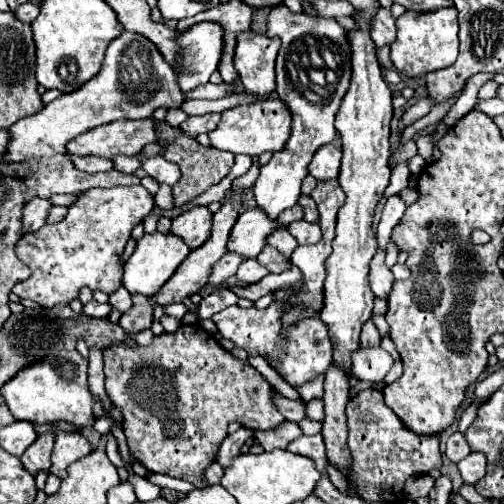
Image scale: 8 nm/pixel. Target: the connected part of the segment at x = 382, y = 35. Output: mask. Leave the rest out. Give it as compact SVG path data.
M380 7L376 17L372 17L372 41L376 47L390 45L396 39L396 19L392 17L390 9Z

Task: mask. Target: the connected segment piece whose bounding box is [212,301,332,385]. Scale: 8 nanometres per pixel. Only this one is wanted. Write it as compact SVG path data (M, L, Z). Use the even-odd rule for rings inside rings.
M272 301L266 309L254 309L254 307L240 309L238 305L232 305L216 315L212 315L212 321L226 339L236 343L236 347L244 347L250 357L254 357L254 355L270 357L272 361L280 363L278 371L290 385L300 385L300 383L306 383L312 377L324 373L330 367L332 343L328 337L328 327L324 323L320 323L320 315L314 315L312 319L304 319L296 327L290 327L288 339L282 339L280 337L280 331L282 331L280 317L286 311L290 311L290 307L280 301Z

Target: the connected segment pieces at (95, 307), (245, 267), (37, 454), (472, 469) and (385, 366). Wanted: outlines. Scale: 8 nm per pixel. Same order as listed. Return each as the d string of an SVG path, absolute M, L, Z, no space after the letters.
M88 301L88 303L84 303L84 307L82 307L82 313L84 315L88 315L88 317L108 317L108 313L110 313L110 305L108 303L98 303L98 301Z
M246 259L240 267L238 267L238 273L236 273L236 277L240 279L240 281L244 281L244 283L256 283L256 281L260 281L262 277L266 277L270 271L262 265L262 263L258 263L256 259Z
M46 433L46 435L40 435L36 439L34 445L30 445L26 449L26 453L22 455L22 465L28 473L36 475L40 471L50 471L50 451L52 451L52 445L54 445L54 435L52 433Z
M470 453L466 459L458 463L458 469L462 473L464 483L476 485L486 475L486 455L484 453Z
M366 347L352 353L352 371L360 381L378 383L386 377L394 359L382 347Z

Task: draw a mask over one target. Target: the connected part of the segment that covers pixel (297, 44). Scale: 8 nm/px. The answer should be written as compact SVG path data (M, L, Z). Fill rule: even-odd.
M278 5L278 7L270 9L270 13L268 13L268 35L278 37L282 41L282 47L280 47L278 57L276 57L276 85L278 85L276 93L290 107L292 119L294 119L292 135L290 135L286 147L282 151L276 151L272 155L272 159L268 161L268 165L260 167L260 175L258 175L256 185L254 185L258 207L262 207L274 219L284 209L294 207L298 203L302 179L308 175L308 163L312 161L314 153L322 145L332 143L332 139L336 135L334 115L338 113L342 97L346 95L346 91L350 87L350 77L352 77L352 55L350 53L352 51L348 47L348 31L342 25L338 25L336 19L320 19L320 17L310 17L306 13L292 13L286 5ZM312 51L318 51L316 55L324 53L320 67L316 67L314 61L310 59Z

